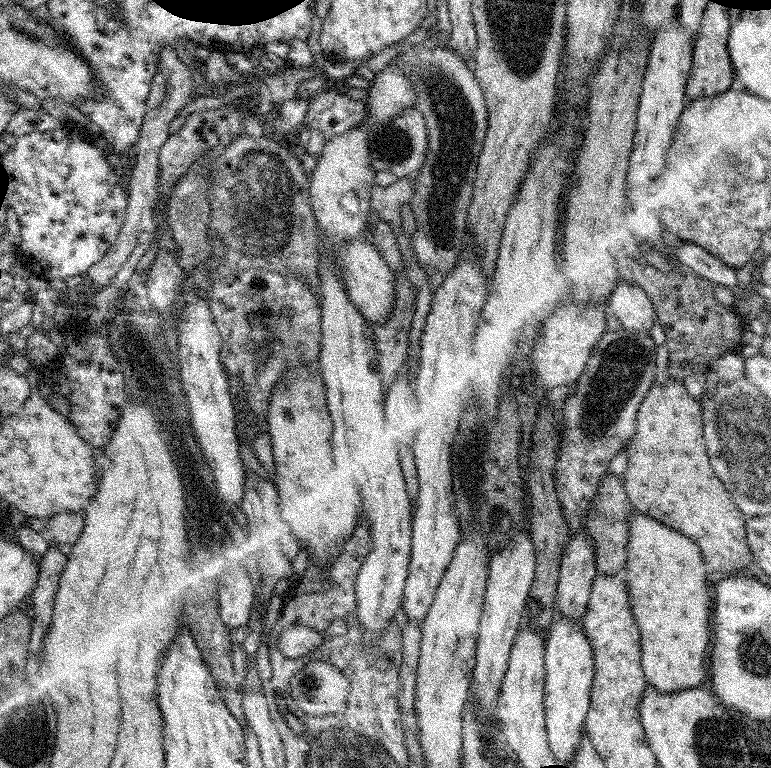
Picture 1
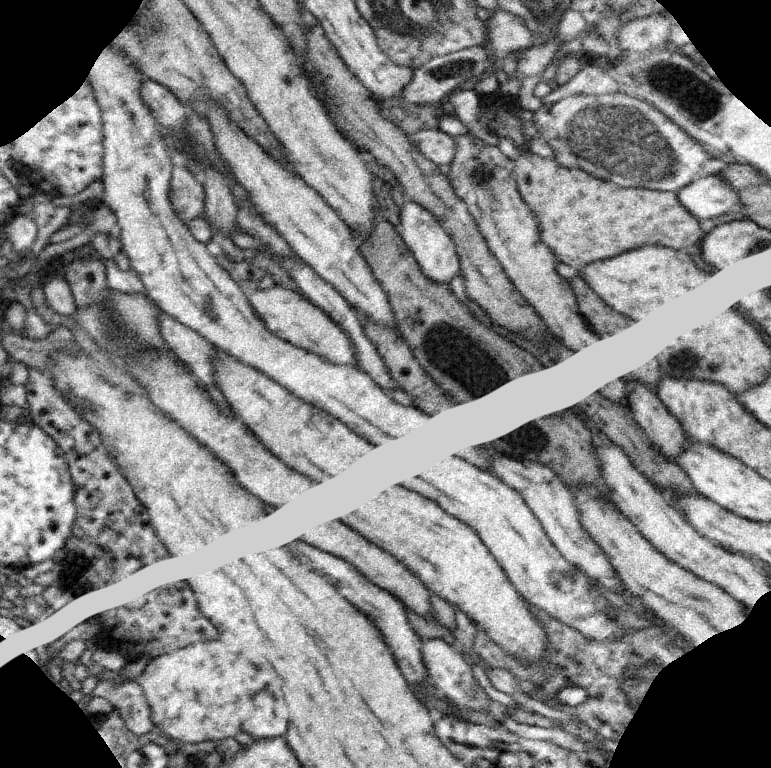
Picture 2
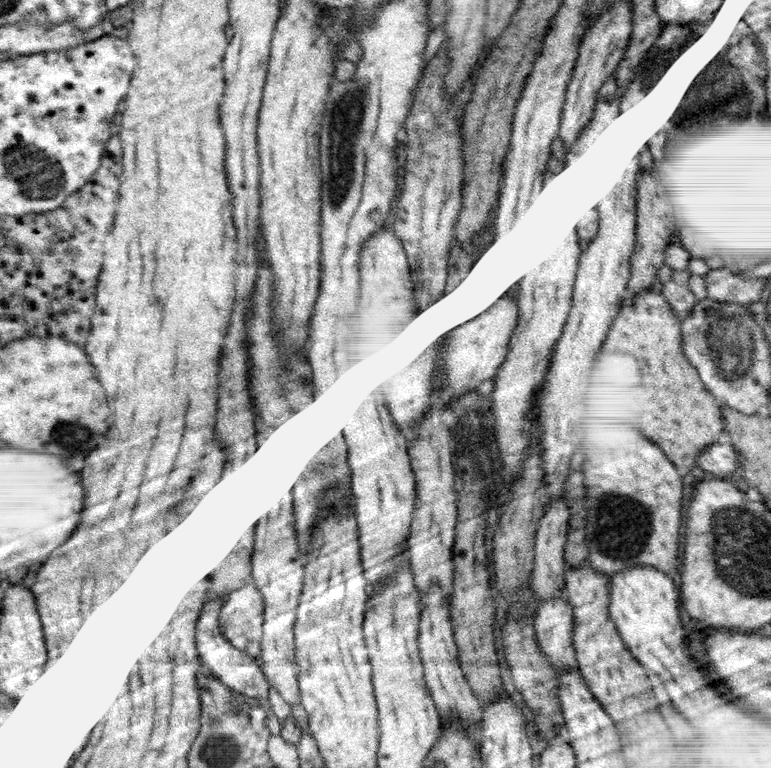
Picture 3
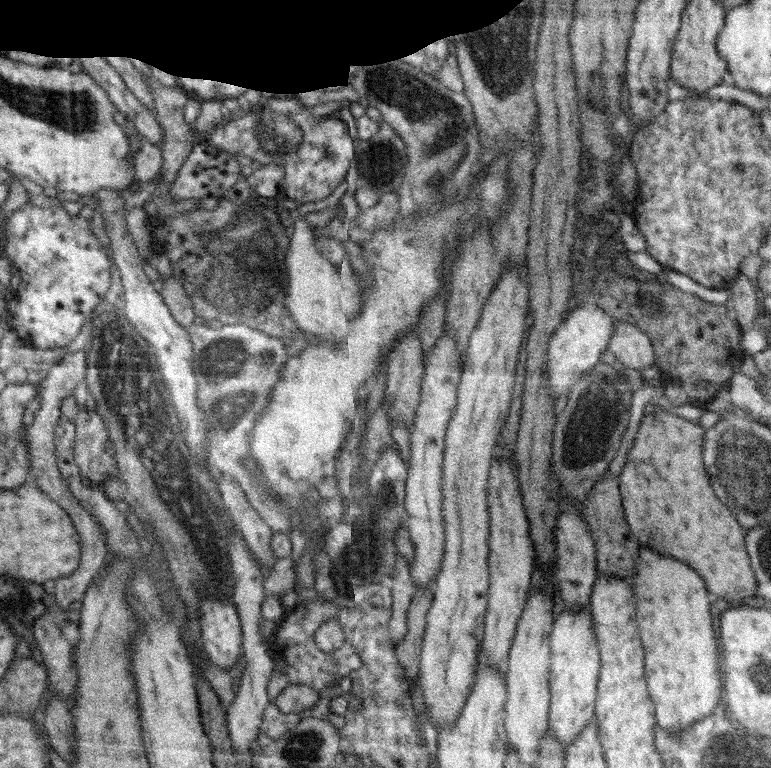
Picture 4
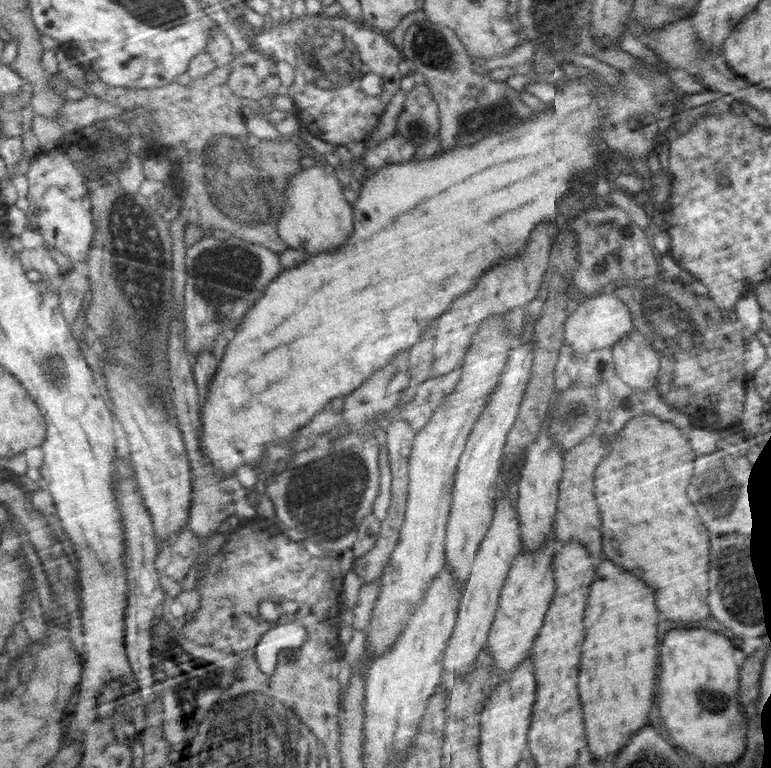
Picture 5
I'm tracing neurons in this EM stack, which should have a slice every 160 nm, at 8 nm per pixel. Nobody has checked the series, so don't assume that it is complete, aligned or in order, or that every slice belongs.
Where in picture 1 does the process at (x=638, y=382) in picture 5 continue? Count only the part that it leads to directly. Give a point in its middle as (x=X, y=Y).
(x=631, y=304)

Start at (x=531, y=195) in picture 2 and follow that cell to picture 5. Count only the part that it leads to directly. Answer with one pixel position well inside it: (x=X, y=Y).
(x=648, y=527)

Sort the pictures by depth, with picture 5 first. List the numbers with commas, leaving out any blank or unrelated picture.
5, 4, 1, 2, 3

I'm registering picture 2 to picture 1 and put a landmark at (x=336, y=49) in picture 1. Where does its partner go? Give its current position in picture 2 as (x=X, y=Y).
(x=59, y=188)

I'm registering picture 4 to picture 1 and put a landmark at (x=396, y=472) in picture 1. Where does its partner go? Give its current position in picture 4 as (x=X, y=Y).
(x=386, y=503)

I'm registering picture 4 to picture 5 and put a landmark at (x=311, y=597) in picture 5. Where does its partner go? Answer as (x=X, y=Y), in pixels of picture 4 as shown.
(x=369, y=642)

